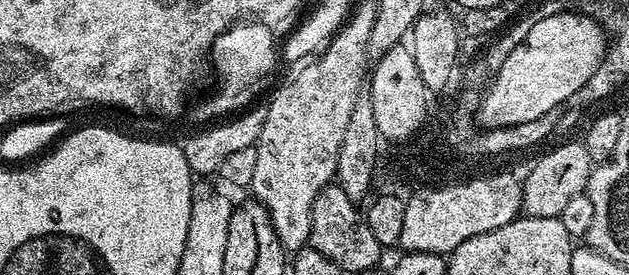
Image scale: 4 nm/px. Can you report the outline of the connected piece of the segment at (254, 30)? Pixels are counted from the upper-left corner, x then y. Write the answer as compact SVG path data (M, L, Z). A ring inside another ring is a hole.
M240 22L227 27L214 39L210 58L214 60L220 88L207 102L200 102L193 108L193 118L202 122L198 124L208 124L246 108L244 106L258 90L257 85L267 78L278 61L278 50L276 46L274 48L272 34L271 27L265 23Z

